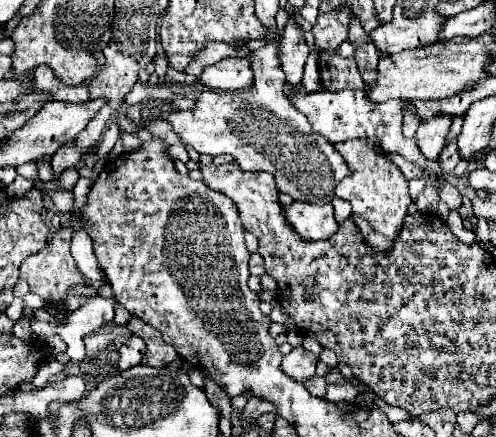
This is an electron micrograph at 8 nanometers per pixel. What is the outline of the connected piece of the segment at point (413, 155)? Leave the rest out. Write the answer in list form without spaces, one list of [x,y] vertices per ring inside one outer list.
[[[291,89],[287,93],[287,99],[301,111],[307,115],[309,123],[313,125],[315,133],[323,135],[327,141],[331,143],[337,143],[337,141],[347,141],[347,139],[377,139],[381,143],[381,147],[387,151],[387,153],[399,153],[403,155],[407,161],[431,171],[431,173],[439,173],[441,171],[441,165],[439,161],[427,161],[423,157],[423,153],[419,153],[419,147],[415,145],[415,139],[407,139],[403,135],[403,113],[405,113],[405,107],[407,107],[407,101],[403,99],[391,99],[387,103],[375,103],[375,101],[367,101],[367,95],[365,91],[337,91],[337,93],[331,93],[331,91],[325,91],[325,89],[319,89],[319,91],[313,91],[313,93],[307,93],[303,89]]]

